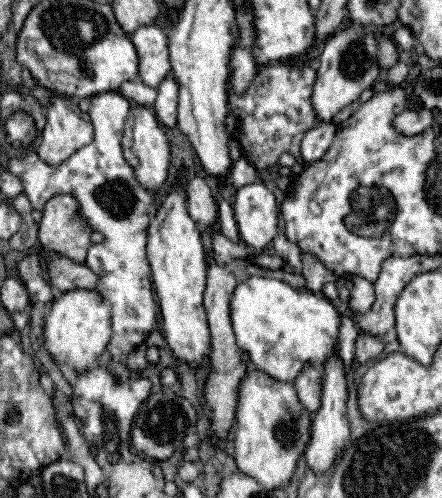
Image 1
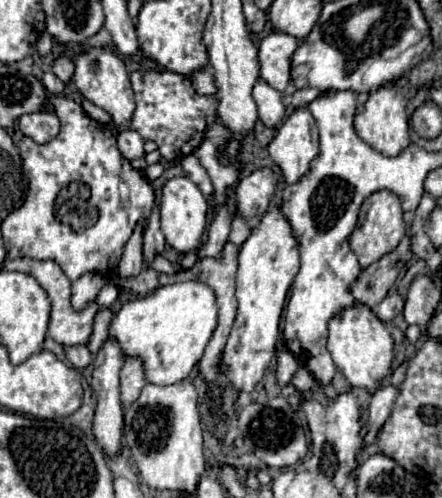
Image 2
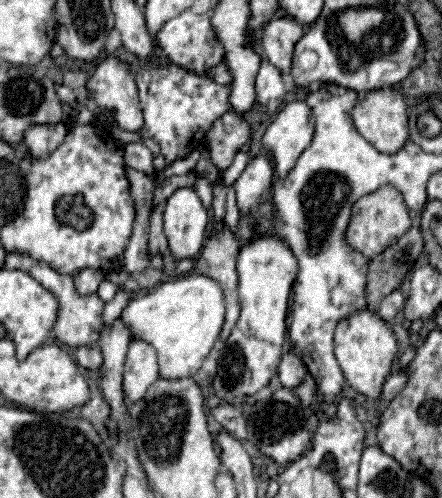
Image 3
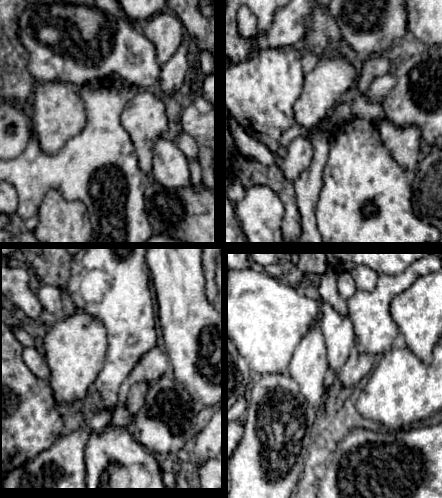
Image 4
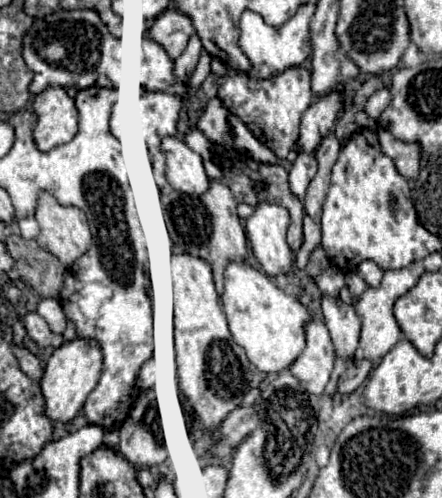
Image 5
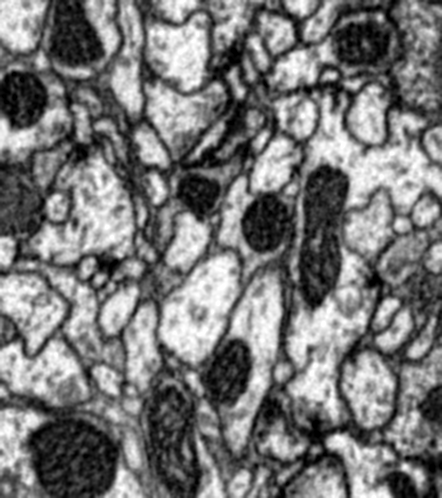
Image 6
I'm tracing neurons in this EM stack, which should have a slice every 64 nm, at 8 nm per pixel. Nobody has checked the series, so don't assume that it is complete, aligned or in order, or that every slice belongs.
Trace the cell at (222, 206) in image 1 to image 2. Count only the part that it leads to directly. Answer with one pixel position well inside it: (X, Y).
(221, 175)

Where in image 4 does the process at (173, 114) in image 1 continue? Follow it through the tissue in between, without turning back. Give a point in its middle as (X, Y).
(174, 72)

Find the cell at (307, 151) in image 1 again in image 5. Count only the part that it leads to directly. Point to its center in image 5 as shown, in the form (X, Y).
(303, 172)

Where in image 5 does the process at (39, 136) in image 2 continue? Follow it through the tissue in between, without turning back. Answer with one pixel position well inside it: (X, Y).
(407, 156)

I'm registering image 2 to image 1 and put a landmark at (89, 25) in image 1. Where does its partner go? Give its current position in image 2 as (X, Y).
(353, 22)

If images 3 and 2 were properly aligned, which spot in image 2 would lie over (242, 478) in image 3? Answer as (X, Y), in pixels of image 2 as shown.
(233, 484)

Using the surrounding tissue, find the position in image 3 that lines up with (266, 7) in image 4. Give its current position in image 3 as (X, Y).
(171, 26)

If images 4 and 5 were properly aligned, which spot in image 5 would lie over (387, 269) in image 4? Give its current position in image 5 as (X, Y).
(393, 267)

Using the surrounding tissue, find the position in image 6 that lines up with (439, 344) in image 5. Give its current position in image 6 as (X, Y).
(17, 343)

